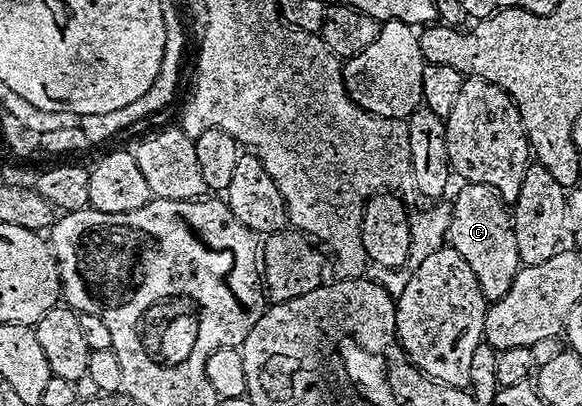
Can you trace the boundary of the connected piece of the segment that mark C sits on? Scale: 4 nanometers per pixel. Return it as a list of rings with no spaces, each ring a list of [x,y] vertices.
[[[469,182],[460,187],[455,194],[455,202],[450,203],[447,242],[454,250],[461,252],[461,256],[465,256],[465,264],[473,268],[473,276],[477,276],[481,292],[487,297],[488,303],[493,303],[509,292],[521,265],[517,236],[511,223],[512,211],[499,193],[485,184]]]

